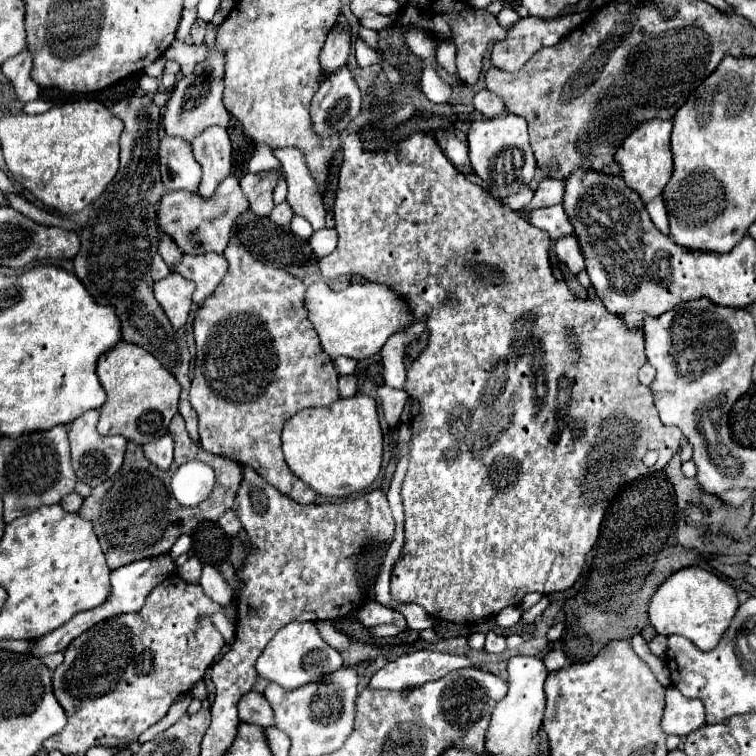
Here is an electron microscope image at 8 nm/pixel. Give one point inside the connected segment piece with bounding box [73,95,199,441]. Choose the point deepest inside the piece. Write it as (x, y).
(118, 242)

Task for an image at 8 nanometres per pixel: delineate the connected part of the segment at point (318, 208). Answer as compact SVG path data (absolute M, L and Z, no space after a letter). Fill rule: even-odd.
M297 147L287 149L273 149L273 155L283 163L285 179L291 185L287 201L293 207L295 215L305 217L313 229L325 227L325 203L323 195L307 167L307 161Z

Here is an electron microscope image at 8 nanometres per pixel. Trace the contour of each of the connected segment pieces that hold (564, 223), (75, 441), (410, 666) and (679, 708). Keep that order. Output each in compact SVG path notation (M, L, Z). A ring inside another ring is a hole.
M561 203L553 205L549 209L533 209L527 217L533 227L547 231L553 241L557 241L565 235L575 235L573 225L569 223L569 217L565 215L565 209L561 207Z
M91 409L87 413L83 413L81 417L77 417L71 425L69 425L69 443L71 443L71 465L73 471L77 475L79 481L87 483L89 487L97 487L101 483L105 483L111 475L115 475L121 465L123 465L123 455L125 455L125 445L127 439L125 437L105 437L99 435L95 425L99 419L99 411Z
M423 649L387 663L373 675L369 687L393 689L393 691L403 687L417 687L427 681L437 681L451 671L465 669L471 665L473 663L467 655L449 655Z
M667 687L663 731L667 735L689 735L705 725L705 707L699 699L685 699L675 687Z

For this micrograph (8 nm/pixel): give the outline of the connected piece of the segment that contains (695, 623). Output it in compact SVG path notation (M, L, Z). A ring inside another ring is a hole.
M687 567L673 573L657 589L649 605L649 621L659 635L681 635L691 639L691 643L701 651L711 651L711 647L715 647L729 629L737 607L739 601L735 589L729 583L721 581L717 575L705 569Z

